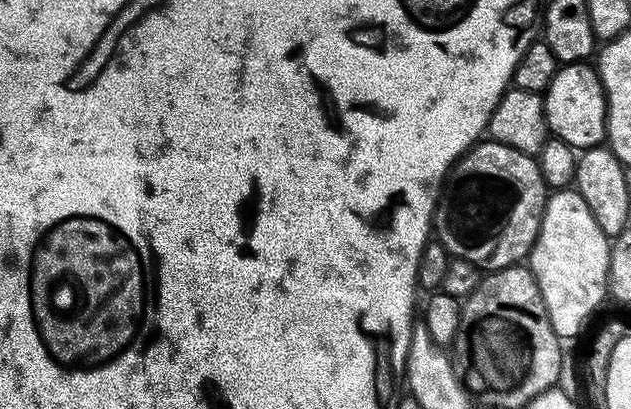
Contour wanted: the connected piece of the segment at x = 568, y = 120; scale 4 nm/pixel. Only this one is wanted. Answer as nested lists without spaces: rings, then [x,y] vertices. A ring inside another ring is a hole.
[[[589,62],[567,63],[559,66],[552,85],[544,92],[546,125],[555,139],[563,139],[575,149],[597,147],[606,139],[606,90],[597,70]]]

